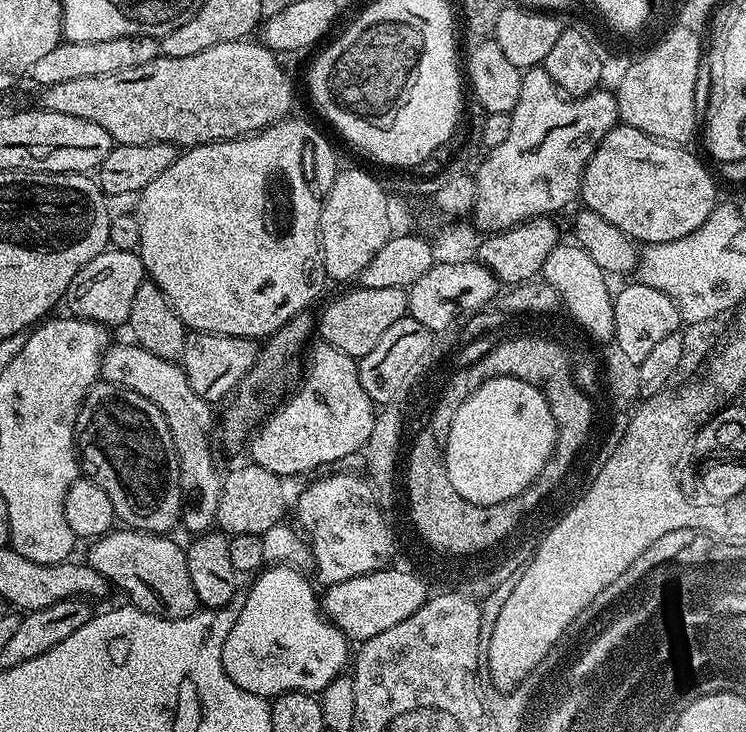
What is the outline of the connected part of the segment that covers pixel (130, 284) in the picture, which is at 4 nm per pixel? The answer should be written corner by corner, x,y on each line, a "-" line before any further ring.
109,246
90,258
90,262
86,262
86,266
74,274
74,282
70,282
66,297
67,311
79,319
92,320
96,324
123,325
130,314
130,305
134,302
138,286
145,283
146,273
139,251

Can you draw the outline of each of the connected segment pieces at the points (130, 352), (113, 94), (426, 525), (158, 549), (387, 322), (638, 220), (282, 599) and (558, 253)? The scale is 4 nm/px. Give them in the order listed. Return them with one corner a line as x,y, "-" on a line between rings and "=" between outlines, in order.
127,342
128,344
109,343
108,348
100,357
99,379
106,384
113,384
126,390
134,390
134,394
142,394
142,398
150,398
158,410
166,418
170,426
170,434
174,438
176,453
180,459
180,491
182,493
182,528
191,534
203,534
216,524
218,514
218,498
224,485
224,476
216,465
216,456
212,453
212,435
218,432
218,416
212,413
213,405
209,401
198,398
194,394
194,386
190,386
190,378
186,378
183,367
175,360
158,358
158,354
150,354
141,344
=
245,38
234,42
218,42
218,46
210,46
210,50
202,50
202,54
190,54
190,58
170,58
157,56
156,59
146,62
146,66
134,66
134,70
118,70
118,74
102,74
94,78
73,78
71,82
58,82
54,86
43,89
39,94
39,107
46,112
70,114
70,118
86,118
86,122
95,122
110,134
116,144
174,144
181,149
197,148
200,144
217,144
220,140
238,140
242,136
251,136
285,119
292,108
292,84
289,73
284,72
276,61
276,53
267,48
262,42
255,44
255,39
=
512,336
493,343
491,348
496,352
496,376
519,376
545,392
550,414
554,414
556,423
556,450
546,462
543,477
539,483
535,483
535,487
506,502
475,504
462,498
462,494
454,490
450,474
446,468
440,468
440,452
432,448
432,440
428,440
428,436
420,437
413,453
413,508
421,531
424,531
433,544
439,544
441,551
451,549
454,552
469,552
499,541
517,521
518,514
525,513
543,493
550,490
553,475
563,470
566,458
576,451
576,445
580,444
582,438
584,412
588,409
587,401
590,396
576,385
579,384
577,377
568,375
563,349
555,339
518,340
=
127,526
95,537
88,548
86,563
108,579
109,585
121,588
128,596
136,596
135,607
147,609
148,596
160,603
159,611
168,620
191,616
197,611
198,601
190,570
186,566
187,551
179,548
167,535
138,532
=
352,286
349,292
336,296
320,312
318,316
318,336
323,343
342,350
342,354
359,358
370,354
374,346
398,322
408,315
408,293
403,288
381,286
379,290
=
617,123
594,150
580,183
579,199
582,204
584,200
583,207
587,211
606,218
610,226
618,226
618,230
641,245
686,238
686,234
694,234
694,230
698,230
698,226
702,226
702,222
706,222
706,218
710,218
710,214
718,207
716,184
707,166
688,150
679,144
665,144
662,140
655,140
629,124
=
272,564
265,567
263,571
255,577
256,580
252,584
252,589
248,592
248,597
245,598
244,604
239,605
240,613
238,618
234,622
234,626
230,630
230,634
226,634
226,638
220,645
220,666
226,670
226,674
230,674
230,678
238,686
242,686
242,690
250,690
250,694
258,694
265,698
275,698
281,696
283,692
311,692
313,694
319,694
323,692
326,686
330,686
330,682
334,682
345,671
344,667
349,667
350,664
350,652
348,656
348,647
350,647
350,641
347,636
344,635
342,630
338,630
338,626
332,623
324,614
322,607
321,597
318,592
312,589
312,584
303,576
301,569
296,566
289,566
287,564
=
575,242
557,243
550,254
546,254
542,280
553,290
563,292
567,315
573,324
589,341
611,345
614,340
614,299
613,289
608,289
609,277
594,262
587,250

